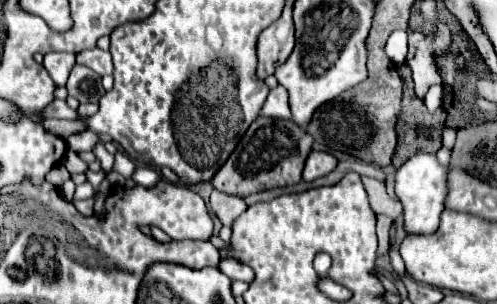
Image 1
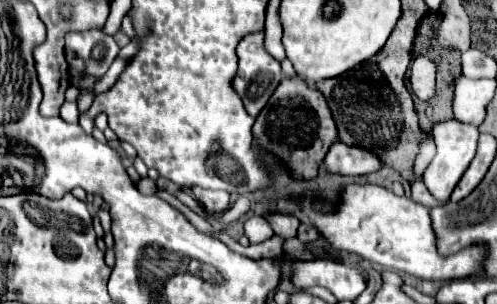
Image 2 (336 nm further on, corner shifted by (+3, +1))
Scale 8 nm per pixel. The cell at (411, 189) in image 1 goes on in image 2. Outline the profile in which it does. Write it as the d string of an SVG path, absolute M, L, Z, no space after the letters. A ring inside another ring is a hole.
M449 119L449 121L443 121L443 123L437 123L431 131L433 139L435 139L435 145L437 145L437 153L433 157L433 161L427 165L427 169L423 171L423 183L427 185L429 193L439 199L439 201L447 201L449 195L453 193L455 185L459 183L461 175L465 173L465 169L469 167L471 159L475 157L475 149L477 149L477 137L479 137L479 131L477 127L471 127L471 125L463 125L455 119Z

